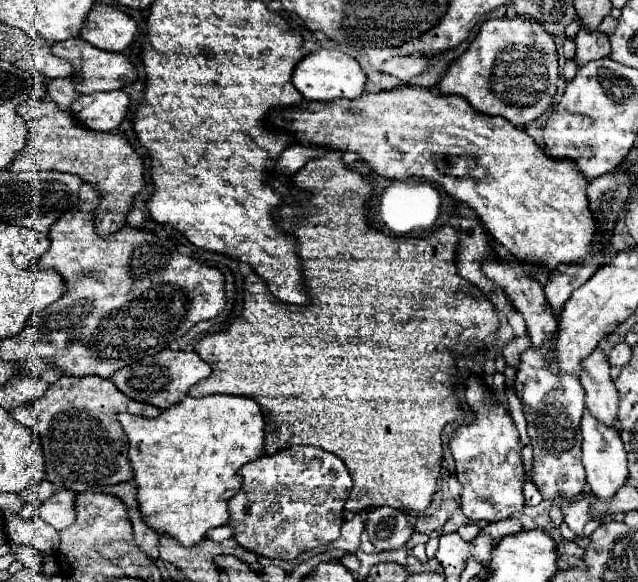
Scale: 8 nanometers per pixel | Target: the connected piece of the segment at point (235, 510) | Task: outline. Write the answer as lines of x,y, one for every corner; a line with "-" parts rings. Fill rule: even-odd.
290,446
272,456
262,456
238,472
242,476
242,490
230,500
230,522
228,526
234,532
234,538
244,548
258,552
266,558
274,560
296,560
302,552
318,548
320,544
330,544
340,536
340,528
344,522
344,504
352,490
352,478
346,464
316,446

